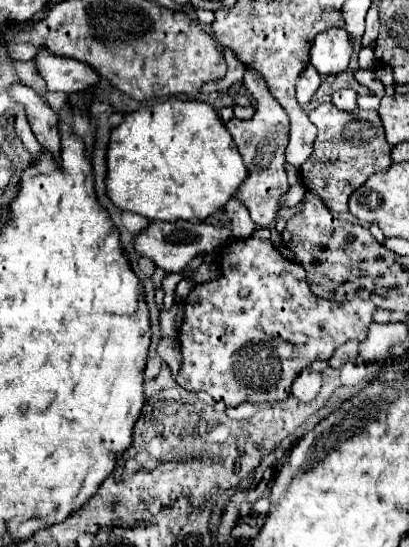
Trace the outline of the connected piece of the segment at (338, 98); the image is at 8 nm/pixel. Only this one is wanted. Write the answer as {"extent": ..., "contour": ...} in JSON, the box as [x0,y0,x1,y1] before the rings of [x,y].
{"extent":[332,89,358,111],"contour":[[[340,89],[340,91],[336,91],[336,93],[332,95],[332,103],[334,103],[338,109],[342,109],[342,111],[352,111],[352,109],[356,109],[356,99],[358,99],[358,95],[356,95],[356,91],[352,91],[352,89]]]}

